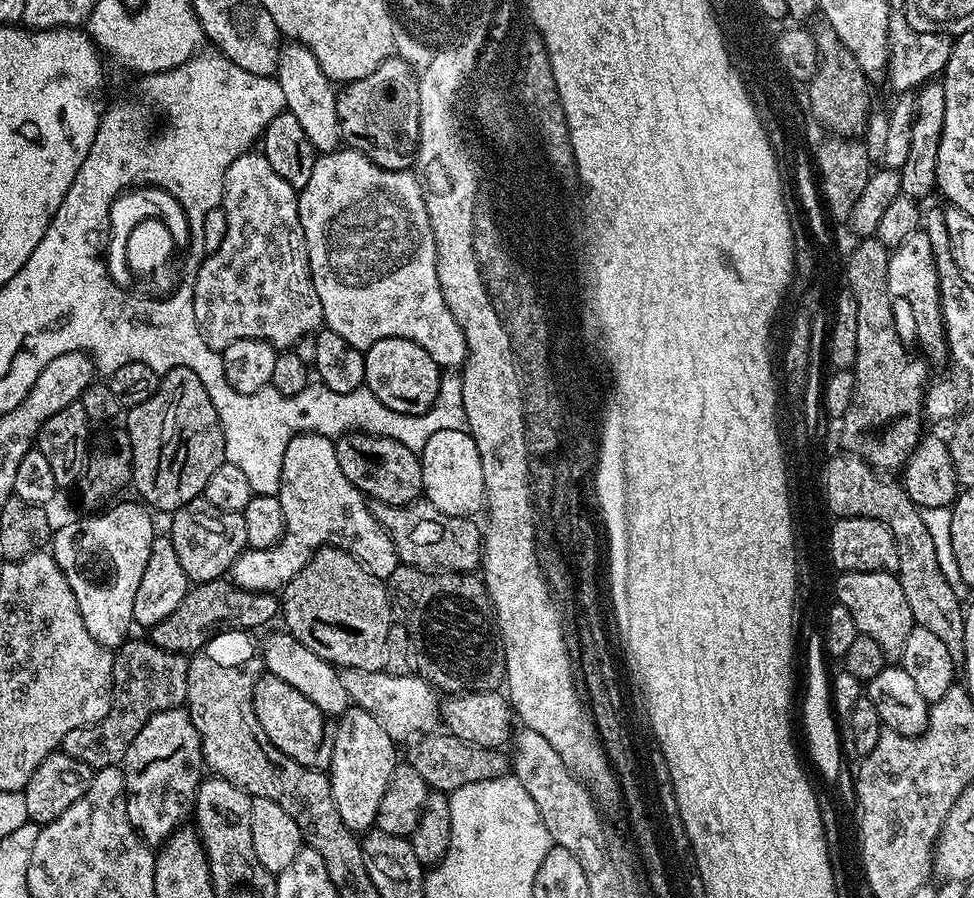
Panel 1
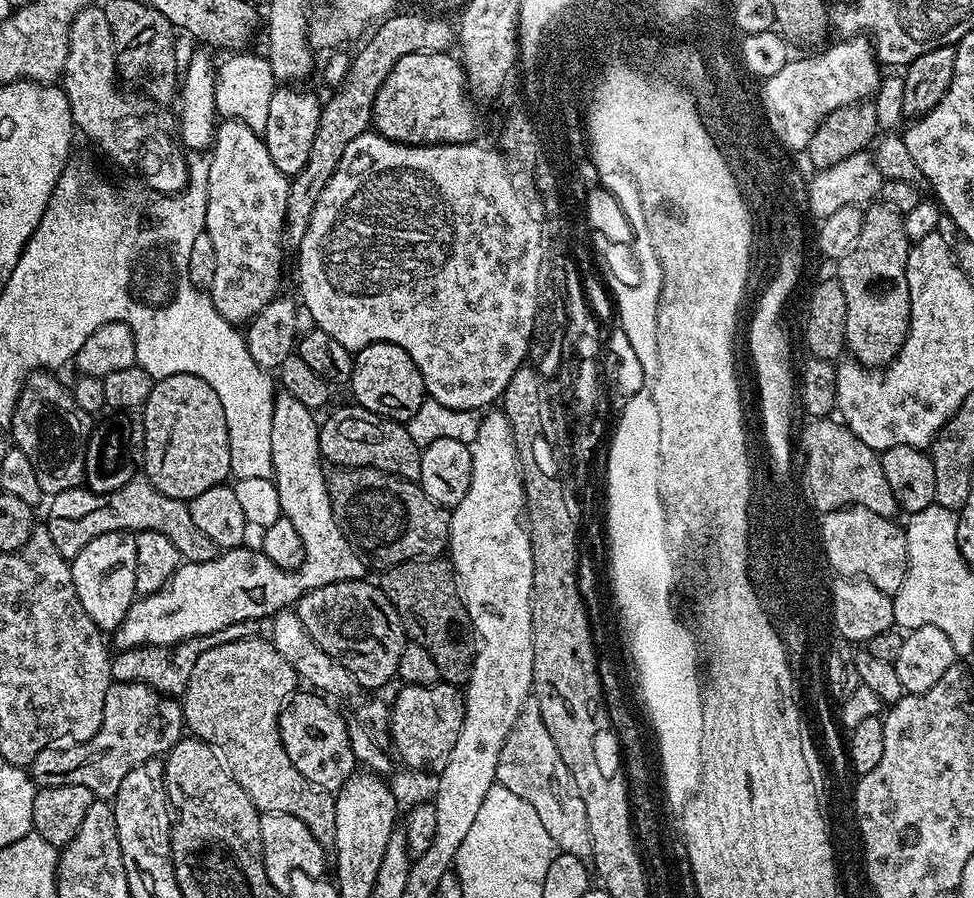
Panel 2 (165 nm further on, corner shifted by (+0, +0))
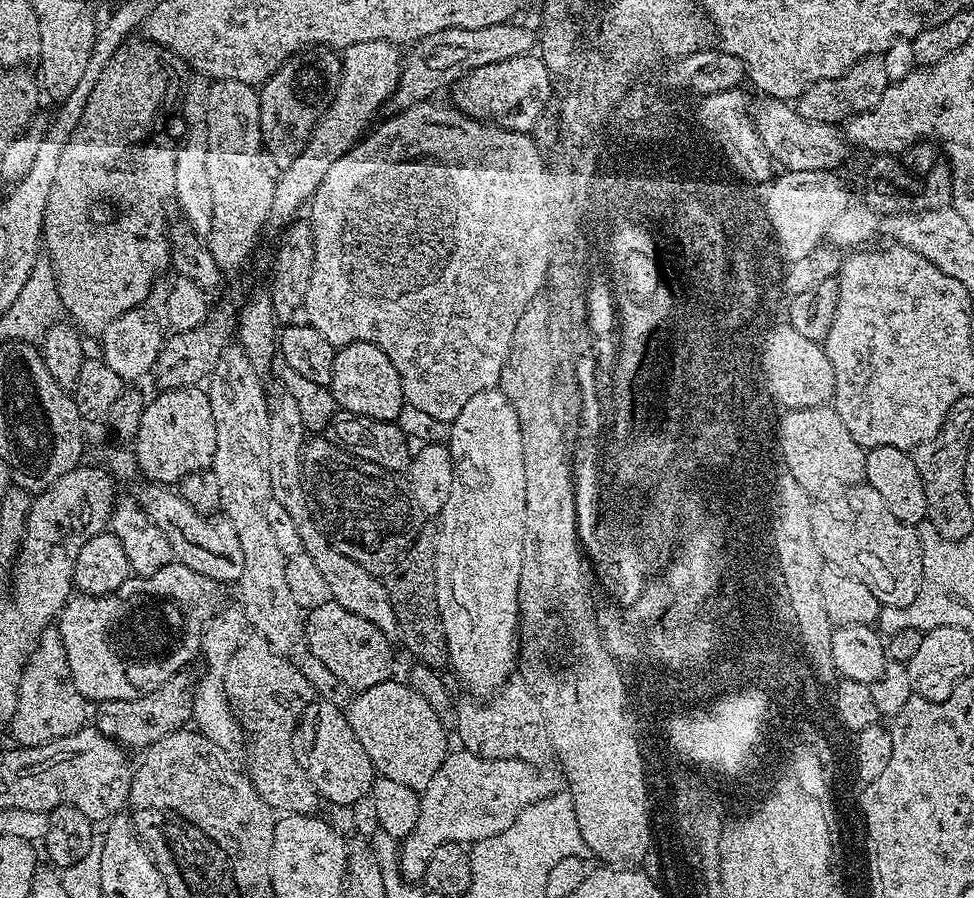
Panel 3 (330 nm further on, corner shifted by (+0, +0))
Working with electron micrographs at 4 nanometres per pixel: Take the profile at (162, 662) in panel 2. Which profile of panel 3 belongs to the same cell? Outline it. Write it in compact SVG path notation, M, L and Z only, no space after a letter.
M177 674L171 676L158 690L150 690L142 698L133 700L105 700L94 712L94 726L103 736L123 746L125 749L149 748L154 742L166 738L166 734L174 734L185 727L184 723L192 720L192 694L193 685L188 685L187 675Z

